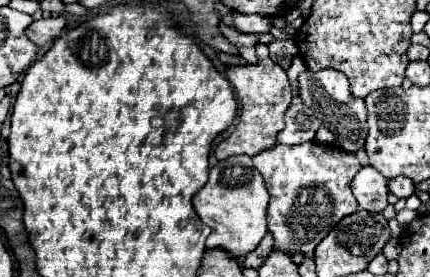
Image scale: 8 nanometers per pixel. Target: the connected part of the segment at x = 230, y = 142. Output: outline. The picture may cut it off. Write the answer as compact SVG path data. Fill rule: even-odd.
M257 45L259 65L247 65L247 67L229 67L227 79L233 85L235 95L241 101L241 115L237 119L237 125L233 133L215 149L215 157L227 159L231 155L249 155L255 157L255 153L261 153L261 149L271 149L277 145L277 133L283 129L283 115L291 105L291 85L287 79L285 69L281 69L273 59L269 57L267 45Z

